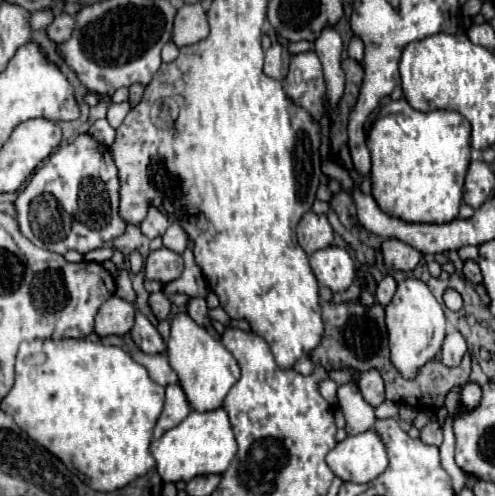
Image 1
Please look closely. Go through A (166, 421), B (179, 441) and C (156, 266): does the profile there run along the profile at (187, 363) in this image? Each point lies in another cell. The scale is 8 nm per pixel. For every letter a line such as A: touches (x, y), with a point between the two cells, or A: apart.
A: touches (185, 396)
B: touches (206, 411)
C: apart

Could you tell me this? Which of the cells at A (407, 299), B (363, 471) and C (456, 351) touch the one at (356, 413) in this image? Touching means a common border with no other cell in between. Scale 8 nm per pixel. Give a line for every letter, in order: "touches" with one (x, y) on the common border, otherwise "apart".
A: apart
B: touches (360, 432)
C: apart

